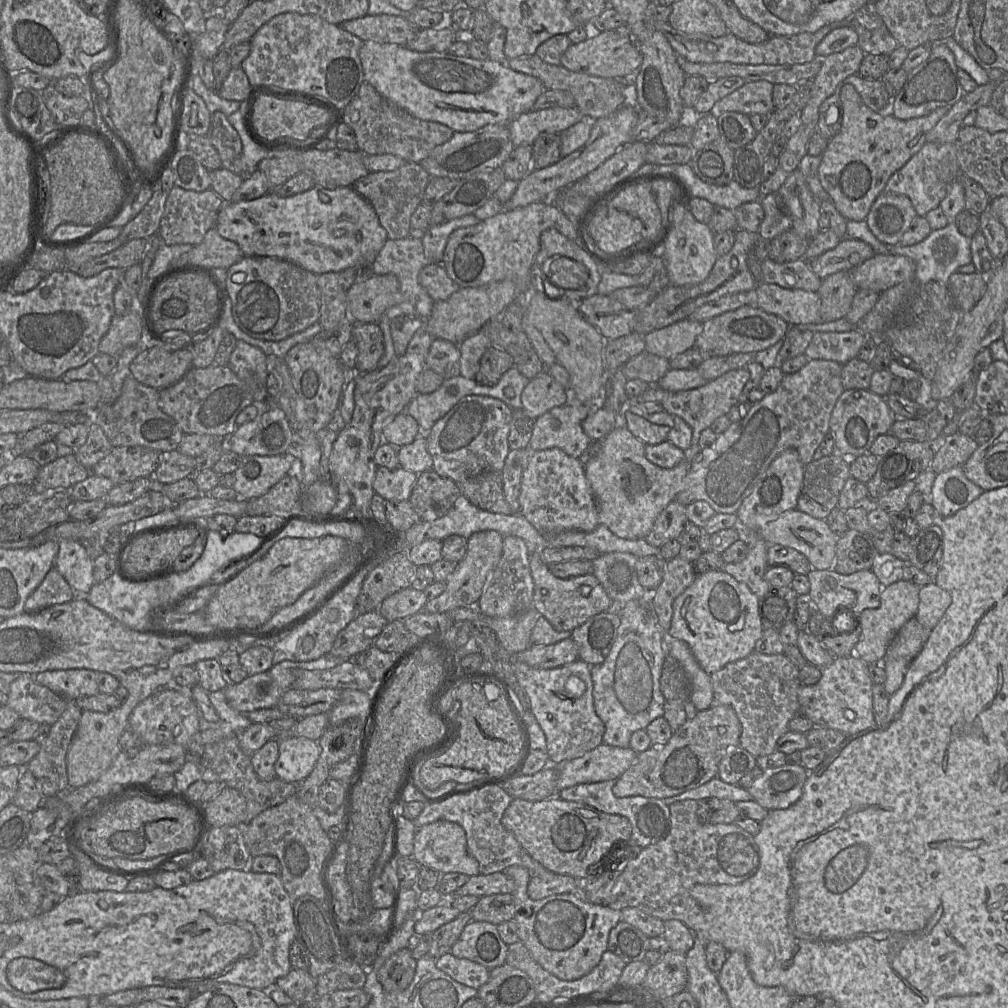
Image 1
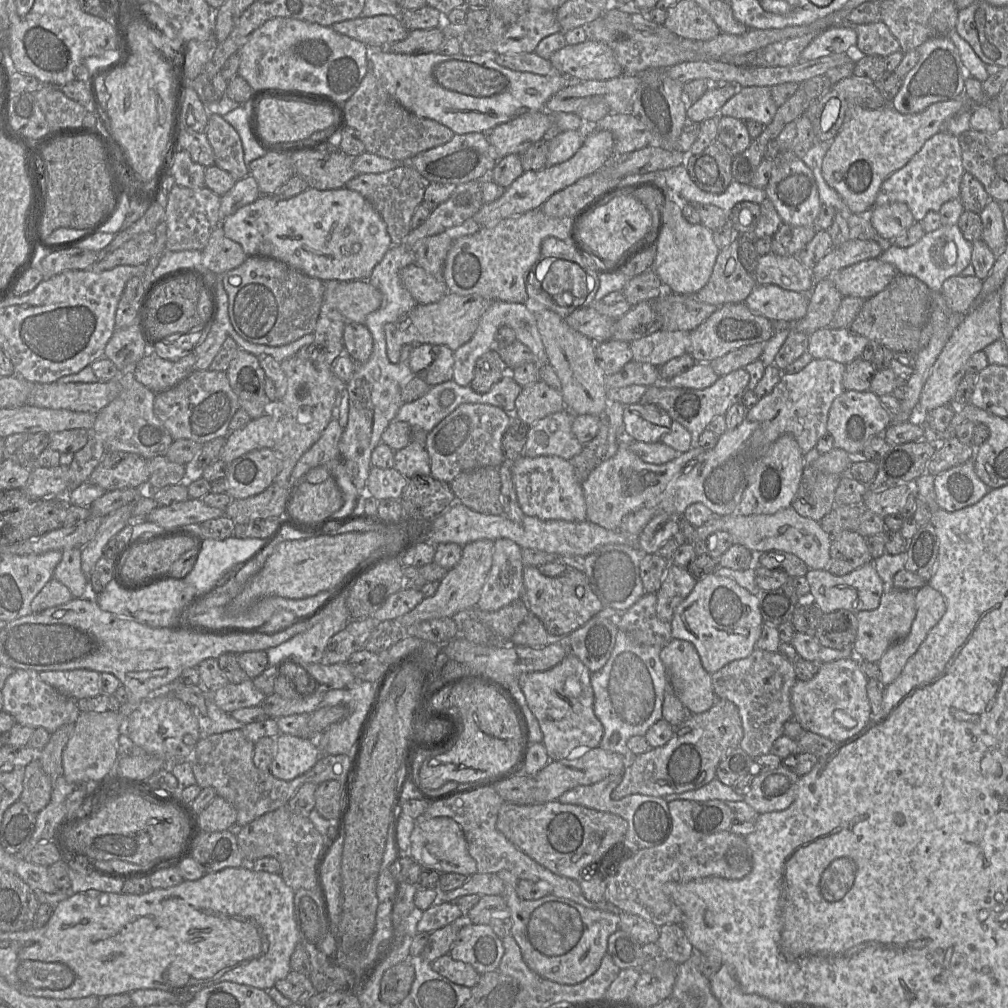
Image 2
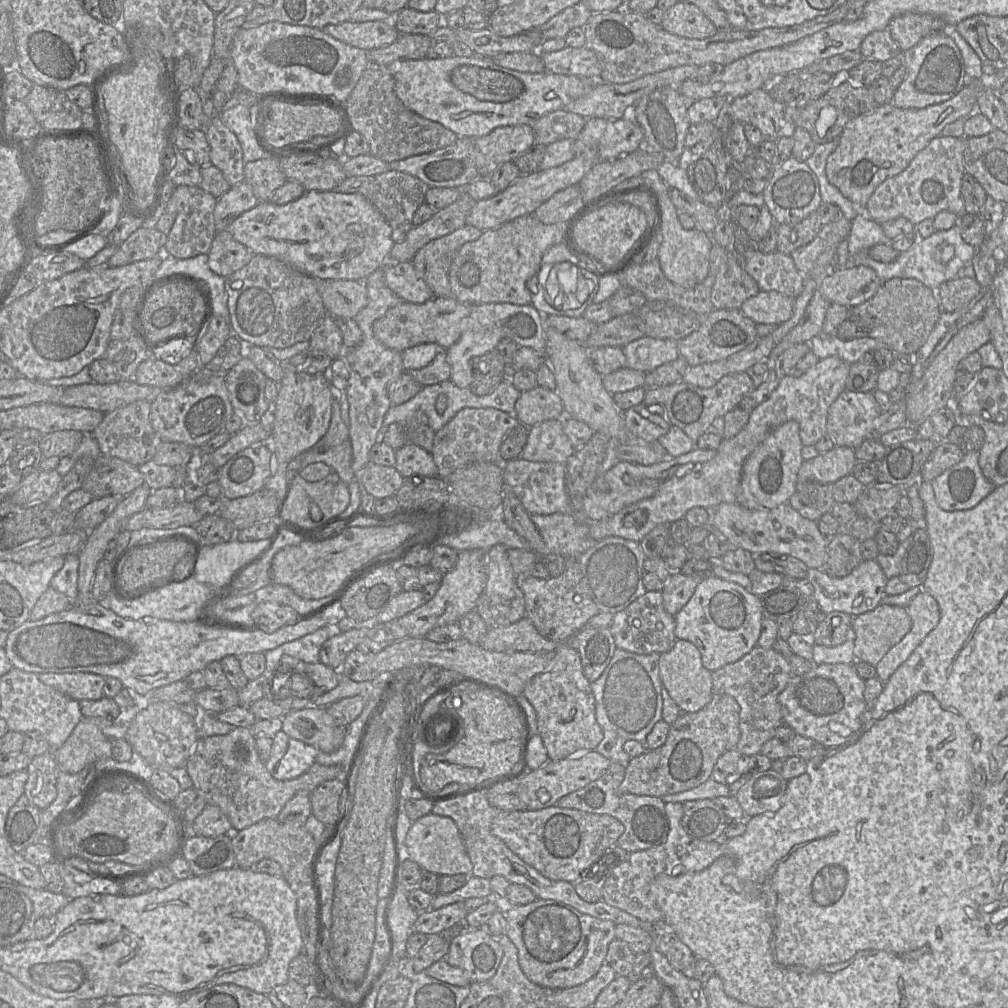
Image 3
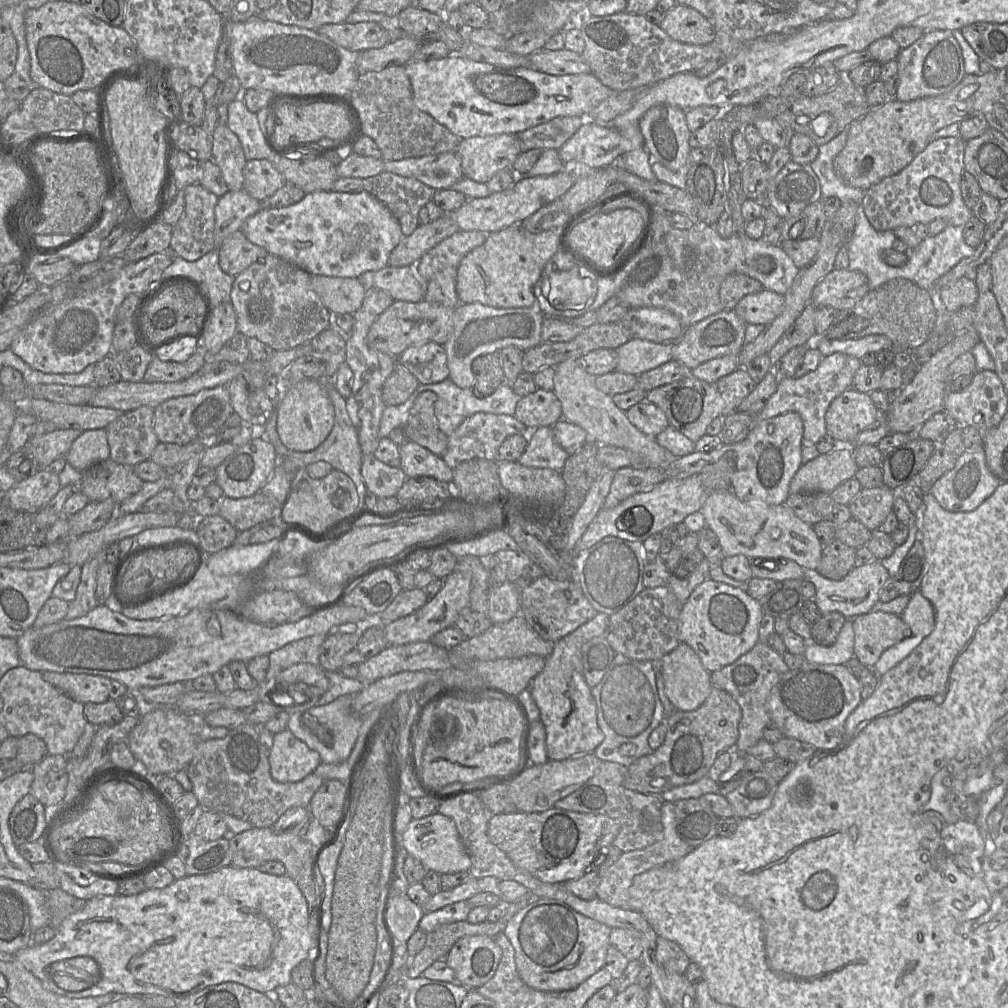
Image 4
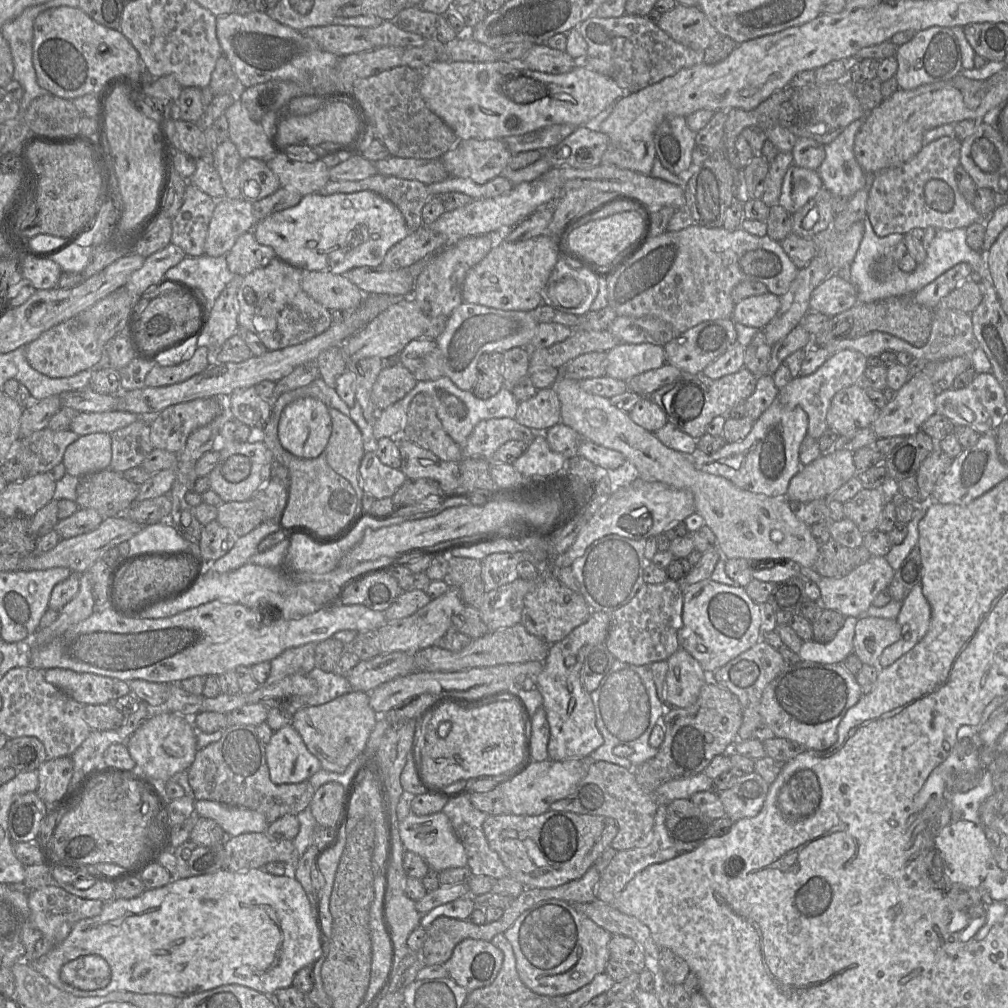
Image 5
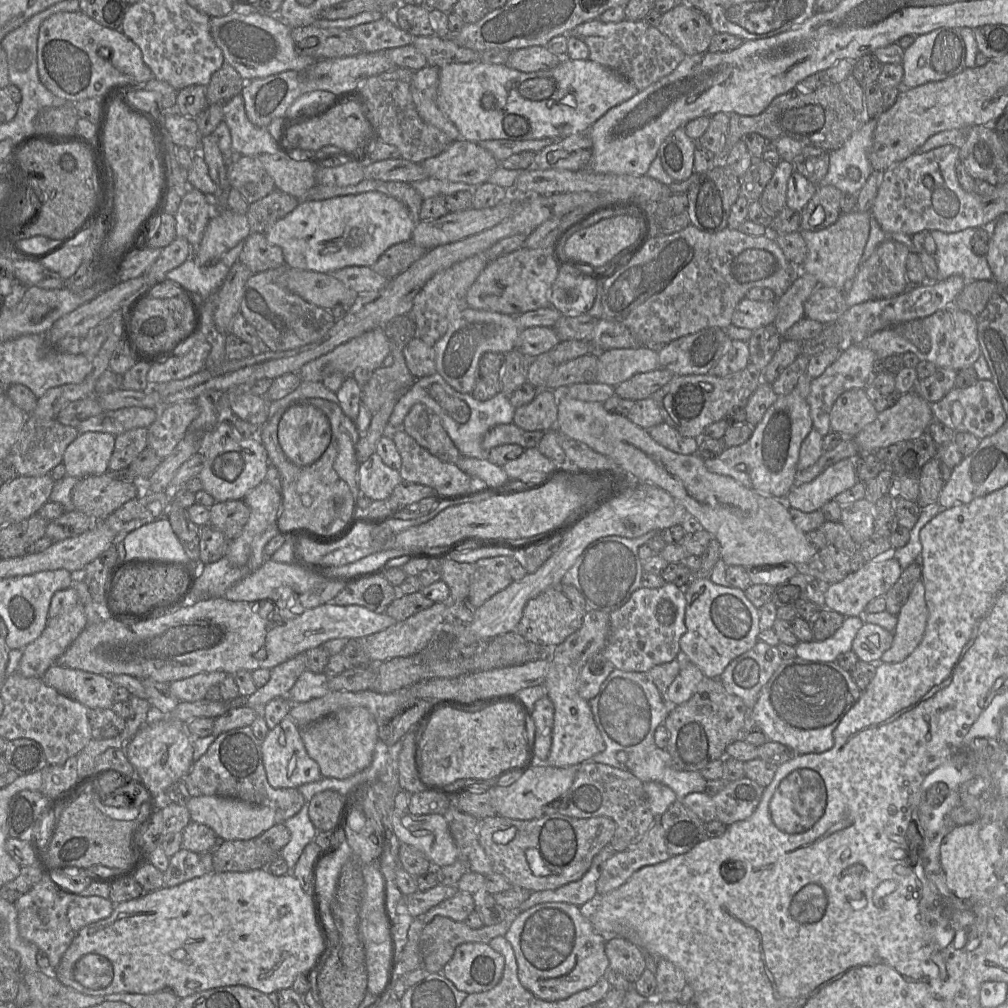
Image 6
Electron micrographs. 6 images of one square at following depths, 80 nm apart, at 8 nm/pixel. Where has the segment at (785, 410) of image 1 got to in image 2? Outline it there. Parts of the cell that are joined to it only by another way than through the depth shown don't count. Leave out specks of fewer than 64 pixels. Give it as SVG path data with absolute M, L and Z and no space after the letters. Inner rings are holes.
M812 359L801 371L795 374L783 373L779 383L771 393L763 396L758 403L750 407L749 412L740 425L727 430L719 436L715 447L700 454L693 465L688 467L674 482L672 493L655 507L641 508L626 515L617 530L639 537L649 521L659 513L668 513L683 517L686 508L694 503L702 503L714 516L725 516L737 512L742 494L750 478L755 473L759 462L766 455L773 443L783 434L790 433L797 441L803 455L816 446L816 443L827 432L827 421L830 407L836 397L845 390L843 375L846 366L831 359Z

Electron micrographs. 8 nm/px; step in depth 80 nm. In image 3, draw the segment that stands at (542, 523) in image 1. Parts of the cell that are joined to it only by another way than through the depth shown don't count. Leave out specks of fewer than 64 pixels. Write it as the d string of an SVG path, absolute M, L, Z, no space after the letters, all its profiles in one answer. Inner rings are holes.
M516 458L503 462L503 480L507 490L515 494L529 514L572 514L572 506L566 492L564 464Z

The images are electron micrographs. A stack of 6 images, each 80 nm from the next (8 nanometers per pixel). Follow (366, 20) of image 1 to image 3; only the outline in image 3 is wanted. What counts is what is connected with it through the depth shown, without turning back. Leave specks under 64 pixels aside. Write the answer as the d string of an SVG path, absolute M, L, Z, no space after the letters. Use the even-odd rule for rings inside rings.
M392 20L345 21L327 25L322 30L350 46L367 52L392 44L400 35Z

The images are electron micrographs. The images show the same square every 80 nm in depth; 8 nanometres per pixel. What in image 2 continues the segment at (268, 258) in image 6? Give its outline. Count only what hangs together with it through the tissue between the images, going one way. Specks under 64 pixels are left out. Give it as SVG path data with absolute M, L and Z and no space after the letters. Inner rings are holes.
M218 226L202 250L202 267L215 274L225 274L240 266L247 257L241 245L227 238L223 228Z

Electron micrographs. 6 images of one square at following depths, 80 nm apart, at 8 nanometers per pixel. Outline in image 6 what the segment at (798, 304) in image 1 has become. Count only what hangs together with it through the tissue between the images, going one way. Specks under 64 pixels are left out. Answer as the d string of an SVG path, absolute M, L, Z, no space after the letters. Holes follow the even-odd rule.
M743 298L736 306L731 324L754 331L774 322L777 300L756 301Z

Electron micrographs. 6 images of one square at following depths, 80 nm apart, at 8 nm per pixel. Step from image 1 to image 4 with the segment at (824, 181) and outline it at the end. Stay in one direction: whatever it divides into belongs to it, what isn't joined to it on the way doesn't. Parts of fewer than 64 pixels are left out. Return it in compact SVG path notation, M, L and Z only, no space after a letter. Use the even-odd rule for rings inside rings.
M993 68L985 74L965 74L952 90L938 96L907 102L892 98L880 107L872 107L847 127L846 145L833 161L835 173L847 185L868 190L882 179L903 170L924 150L938 130L982 115L995 102L1002 102L1005 84L1006 70Z

